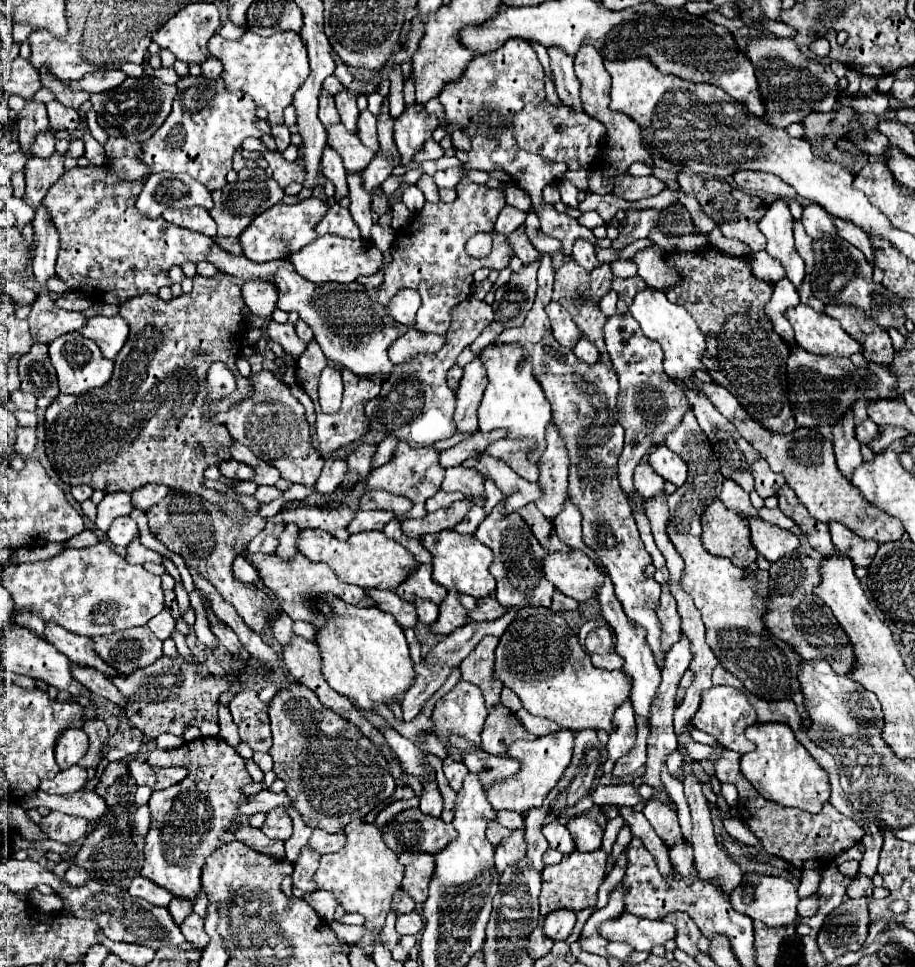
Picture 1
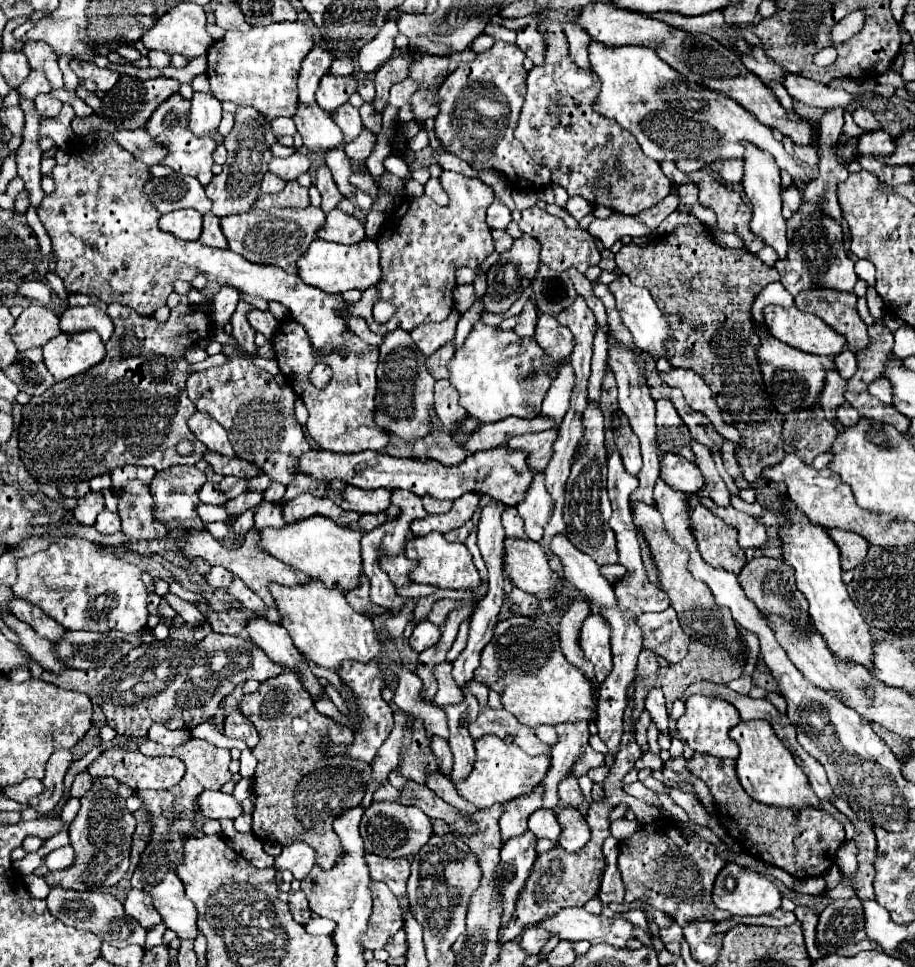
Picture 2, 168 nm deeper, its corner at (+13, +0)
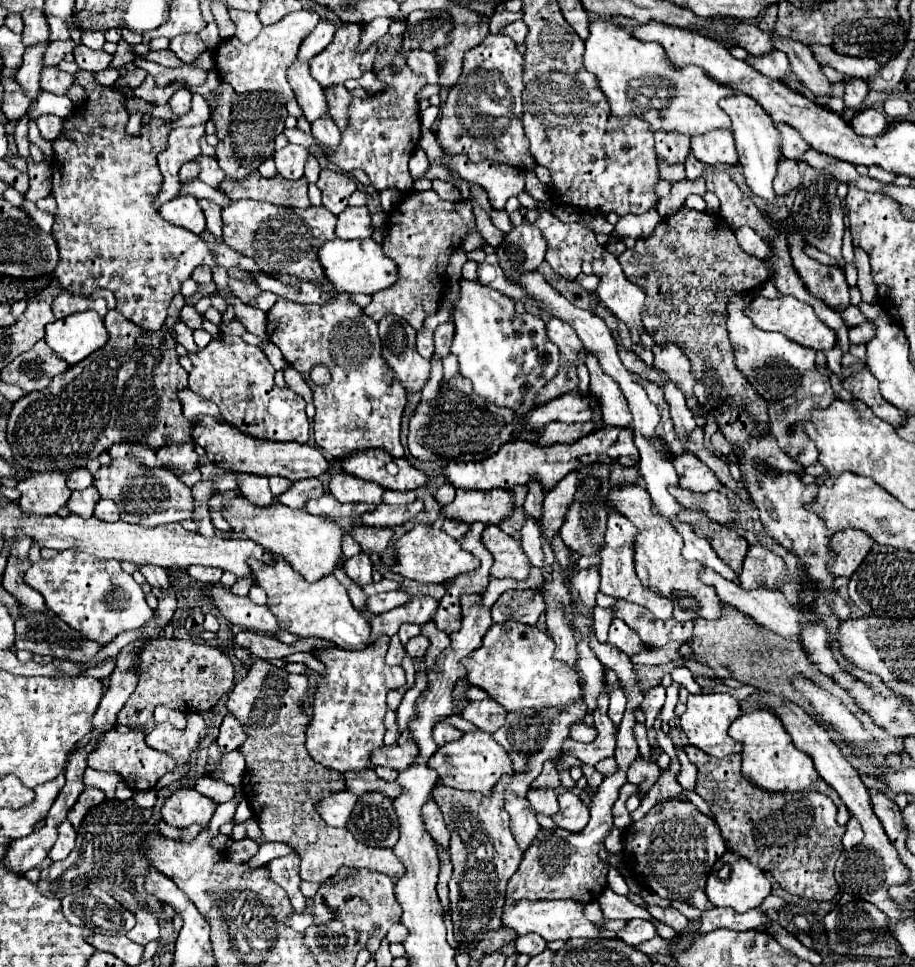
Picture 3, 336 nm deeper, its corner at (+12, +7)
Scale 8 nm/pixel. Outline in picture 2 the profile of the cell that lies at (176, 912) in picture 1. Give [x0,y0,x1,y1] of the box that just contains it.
[145,923,167,949]

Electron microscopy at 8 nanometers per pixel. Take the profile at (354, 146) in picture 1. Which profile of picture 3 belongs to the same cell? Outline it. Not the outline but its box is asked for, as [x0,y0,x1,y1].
[288,60,328,122]

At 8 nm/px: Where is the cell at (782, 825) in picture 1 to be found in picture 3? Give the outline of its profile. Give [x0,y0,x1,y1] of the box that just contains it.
[684,746,844,900]

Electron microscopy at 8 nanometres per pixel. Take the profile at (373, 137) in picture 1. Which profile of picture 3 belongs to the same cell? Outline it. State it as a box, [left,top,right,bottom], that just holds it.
[324,84,352,130]

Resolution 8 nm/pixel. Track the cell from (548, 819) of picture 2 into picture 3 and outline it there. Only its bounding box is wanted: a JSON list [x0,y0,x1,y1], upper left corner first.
[526,788,558,816]

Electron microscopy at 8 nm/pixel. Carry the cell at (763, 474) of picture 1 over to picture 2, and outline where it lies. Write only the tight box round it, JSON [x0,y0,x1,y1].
[721,441,751,489]

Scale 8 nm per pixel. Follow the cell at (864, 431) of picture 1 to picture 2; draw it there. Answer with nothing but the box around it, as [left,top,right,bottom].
[837,403,859,427]

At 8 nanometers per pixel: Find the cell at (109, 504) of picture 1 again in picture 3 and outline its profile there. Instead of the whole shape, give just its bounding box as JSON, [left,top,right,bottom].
[66,486,100,518]

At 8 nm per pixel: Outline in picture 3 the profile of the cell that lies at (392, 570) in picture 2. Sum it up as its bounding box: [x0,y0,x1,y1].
[350,524,394,556]

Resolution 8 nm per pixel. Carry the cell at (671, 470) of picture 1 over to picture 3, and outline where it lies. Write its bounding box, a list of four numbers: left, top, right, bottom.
[672,452,722,492]

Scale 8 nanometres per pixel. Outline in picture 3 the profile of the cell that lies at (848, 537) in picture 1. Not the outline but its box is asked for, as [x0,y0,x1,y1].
[830,530,874,578]

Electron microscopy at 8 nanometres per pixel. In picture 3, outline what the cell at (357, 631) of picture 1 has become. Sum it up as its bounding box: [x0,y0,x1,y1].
[248,556,370,650]

